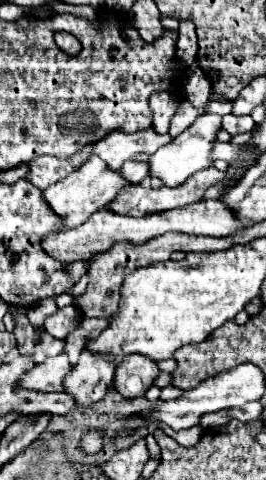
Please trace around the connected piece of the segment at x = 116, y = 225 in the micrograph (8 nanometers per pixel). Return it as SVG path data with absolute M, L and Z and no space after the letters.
M202 200L196 204L166 210L166 212L154 214L154 216L146 216L146 218L120 216L120 214L112 214L110 210L104 208L104 210L94 212L90 216L90 220L86 220L86 224L82 224L76 230L54 232L54 234L46 236L46 240L42 240L42 248L46 252L50 252L50 256L54 256L54 260L64 262L64 264L72 264L78 260L88 260L88 256L102 254L118 242L144 244L146 240L158 238L166 232L186 232L186 234L202 234L202 236L222 238L222 236L230 236L242 228L246 228L246 224L242 224L240 218L236 214L232 214L220 200Z

